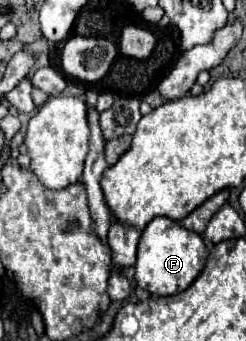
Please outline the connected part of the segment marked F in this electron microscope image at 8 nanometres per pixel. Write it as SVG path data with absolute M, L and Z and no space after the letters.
M158 216L144 230L138 242L136 282L154 296L172 296L186 290L202 272L208 252L200 234L182 228L178 222Z

